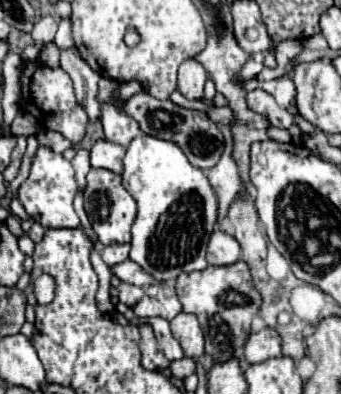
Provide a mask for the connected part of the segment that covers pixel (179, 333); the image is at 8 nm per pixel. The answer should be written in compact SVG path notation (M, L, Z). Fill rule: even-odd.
M180 312L170 322L170 328L172 328L172 336L180 342L180 346L184 348L184 354L188 358L196 360L204 354L204 334L202 334L202 328L200 328L196 316Z

